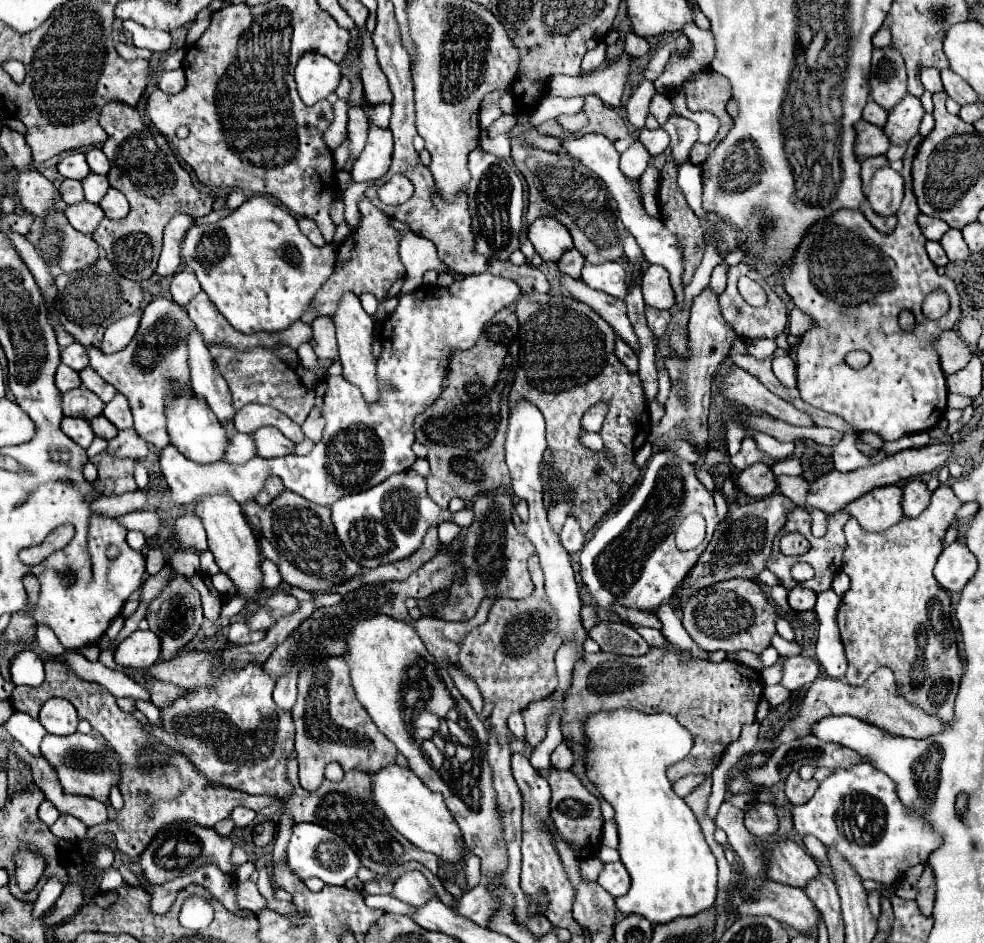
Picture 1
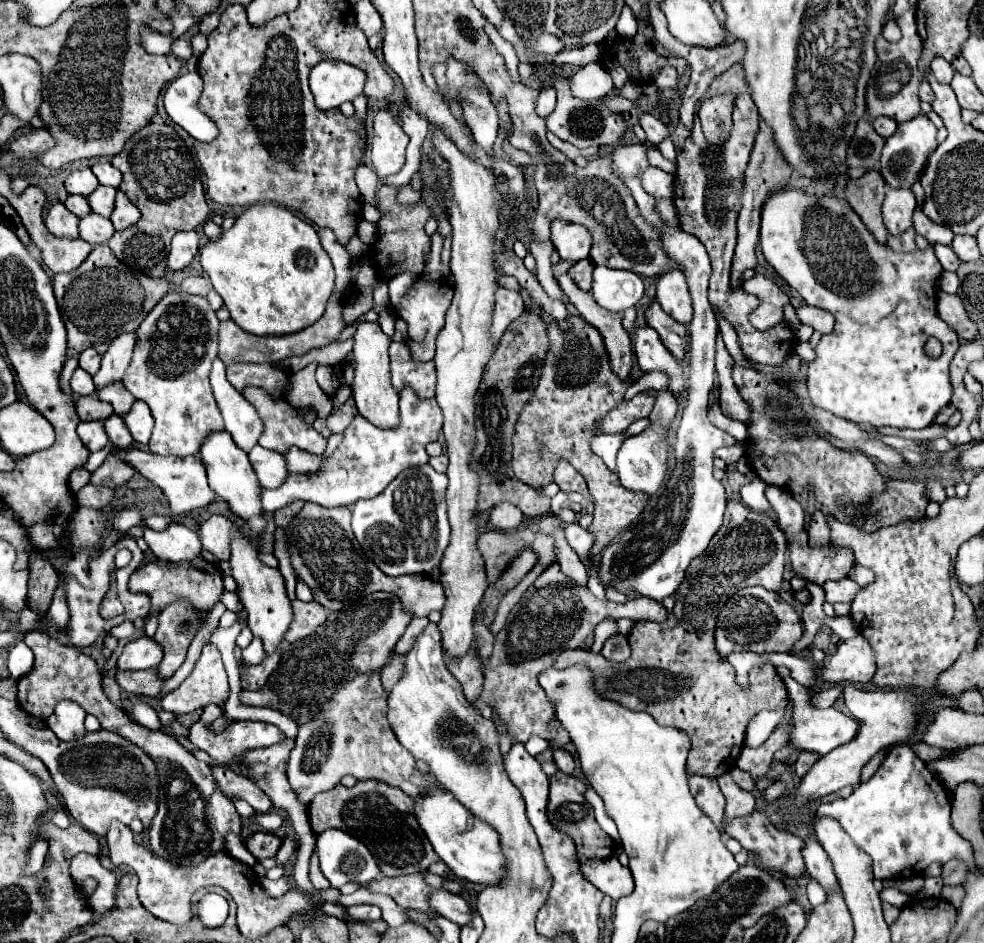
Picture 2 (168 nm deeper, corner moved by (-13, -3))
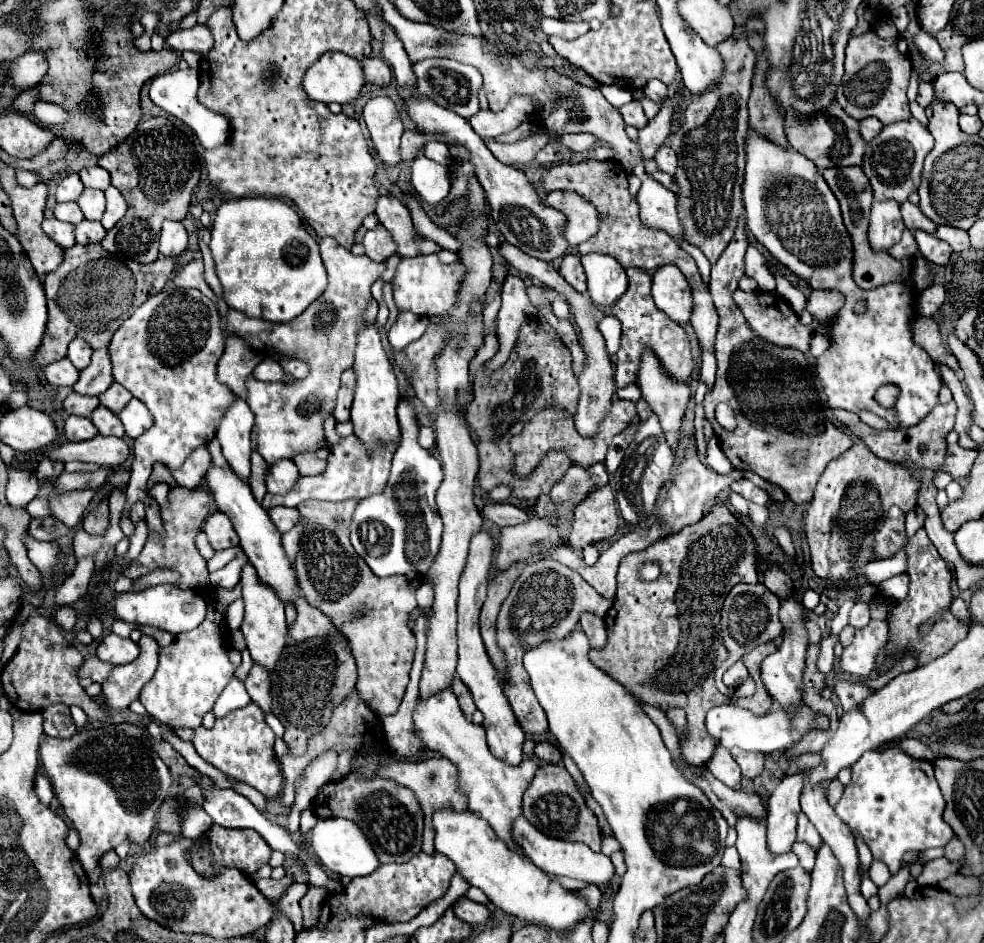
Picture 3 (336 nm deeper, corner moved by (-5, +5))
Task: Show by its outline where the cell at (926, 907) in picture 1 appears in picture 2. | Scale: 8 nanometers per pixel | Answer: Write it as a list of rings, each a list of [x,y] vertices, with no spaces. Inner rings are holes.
[[[952,859],[952,861],[944,863],[942,879],[944,879],[944,883],[946,883],[946,885],[960,885],[960,883],[964,883],[966,873],[968,873],[968,865],[966,865],[964,861]]]

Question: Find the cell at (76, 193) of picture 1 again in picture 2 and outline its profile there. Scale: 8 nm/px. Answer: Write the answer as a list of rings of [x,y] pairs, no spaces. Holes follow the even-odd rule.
[[[70,195],[66,201],[64,201],[64,207],[76,215],[78,219],[82,219],[84,215],[90,213],[90,207],[88,207],[88,199],[82,197],[82,195]]]

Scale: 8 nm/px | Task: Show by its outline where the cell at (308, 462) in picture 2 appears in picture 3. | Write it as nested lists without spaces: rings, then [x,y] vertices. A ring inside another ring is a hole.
[[[318,449],[318,451],[304,451],[300,455],[294,455],[292,461],[296,463],[300,475],[318,475],[326,467],[326,455],[328,449]]]

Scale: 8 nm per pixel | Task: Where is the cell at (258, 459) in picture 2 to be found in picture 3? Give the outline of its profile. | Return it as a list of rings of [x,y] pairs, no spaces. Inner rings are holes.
[[[280,459],[280,463],[272,465],[264,473],[264,479],[266,479],[266,487],[268,487],[270,493],[284,495],[294,487],[298,475],[300,475],[298,467],[290,459]]]

